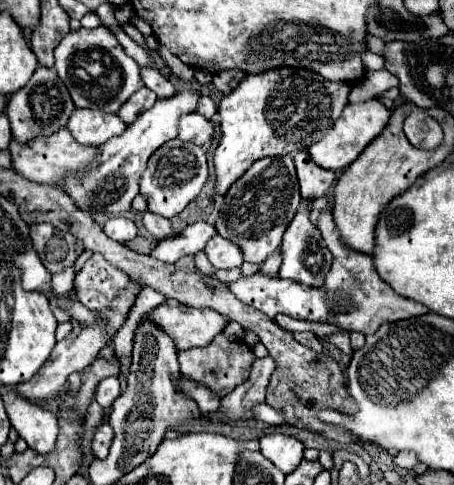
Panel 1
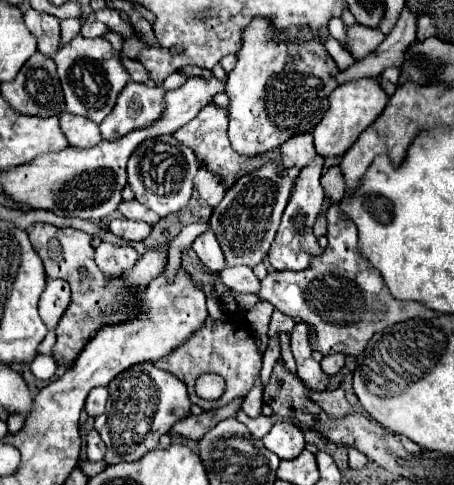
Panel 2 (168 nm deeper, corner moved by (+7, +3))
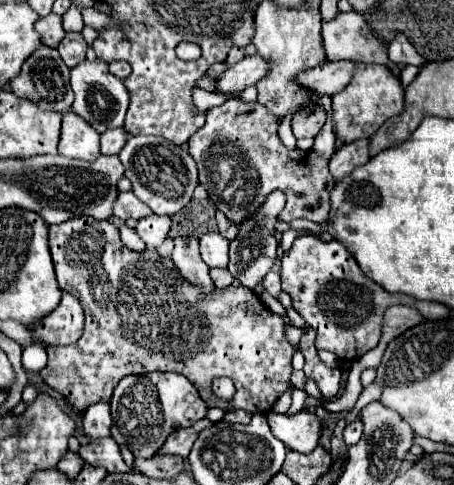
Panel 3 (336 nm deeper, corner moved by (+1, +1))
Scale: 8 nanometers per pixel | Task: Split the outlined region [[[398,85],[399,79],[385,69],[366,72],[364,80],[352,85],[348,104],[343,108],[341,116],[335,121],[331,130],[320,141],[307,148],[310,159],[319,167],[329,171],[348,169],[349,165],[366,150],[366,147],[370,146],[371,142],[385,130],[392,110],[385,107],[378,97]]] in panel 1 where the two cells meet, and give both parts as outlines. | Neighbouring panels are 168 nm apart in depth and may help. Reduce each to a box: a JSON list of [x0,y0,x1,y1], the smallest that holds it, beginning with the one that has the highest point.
[[348,69,399,103],[307,99,392,171]]

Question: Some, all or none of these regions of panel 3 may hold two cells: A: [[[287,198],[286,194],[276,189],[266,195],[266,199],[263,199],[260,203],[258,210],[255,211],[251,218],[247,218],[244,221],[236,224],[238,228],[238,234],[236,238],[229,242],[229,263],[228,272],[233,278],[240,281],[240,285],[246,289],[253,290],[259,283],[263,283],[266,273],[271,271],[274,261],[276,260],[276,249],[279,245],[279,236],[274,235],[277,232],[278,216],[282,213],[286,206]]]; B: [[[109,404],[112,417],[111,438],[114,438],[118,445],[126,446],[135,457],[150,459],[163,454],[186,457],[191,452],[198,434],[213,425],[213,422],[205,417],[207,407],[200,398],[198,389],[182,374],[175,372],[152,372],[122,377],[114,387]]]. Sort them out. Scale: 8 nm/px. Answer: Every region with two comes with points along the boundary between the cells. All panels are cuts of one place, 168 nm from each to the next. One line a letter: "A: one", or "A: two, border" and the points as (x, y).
A: one
B: two, border (204, 417), (197, 419), (188, 427), (176, 429), (163, 442), (158, 450), (159, 454)

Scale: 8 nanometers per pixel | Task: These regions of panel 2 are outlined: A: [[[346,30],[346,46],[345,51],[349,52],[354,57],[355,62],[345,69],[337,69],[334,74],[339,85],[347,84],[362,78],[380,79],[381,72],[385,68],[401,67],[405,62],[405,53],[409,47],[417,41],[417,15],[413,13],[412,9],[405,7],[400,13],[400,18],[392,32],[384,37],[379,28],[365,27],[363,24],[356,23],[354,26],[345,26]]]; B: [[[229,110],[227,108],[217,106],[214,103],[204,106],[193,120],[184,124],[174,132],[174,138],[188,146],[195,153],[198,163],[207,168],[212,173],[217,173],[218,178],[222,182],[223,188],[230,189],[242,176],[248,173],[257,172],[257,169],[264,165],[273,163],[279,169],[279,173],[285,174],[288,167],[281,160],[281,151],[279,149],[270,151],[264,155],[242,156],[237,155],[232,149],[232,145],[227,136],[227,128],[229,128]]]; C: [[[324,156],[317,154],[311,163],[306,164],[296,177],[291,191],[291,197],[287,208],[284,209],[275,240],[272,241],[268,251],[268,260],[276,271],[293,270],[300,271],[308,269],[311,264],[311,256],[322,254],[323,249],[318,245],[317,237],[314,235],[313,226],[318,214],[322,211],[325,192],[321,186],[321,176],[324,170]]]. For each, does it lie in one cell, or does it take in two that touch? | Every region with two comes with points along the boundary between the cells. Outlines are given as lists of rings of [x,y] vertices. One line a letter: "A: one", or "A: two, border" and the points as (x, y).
A: two, border (385, 37), (373, 51), (363, 58), (355, 60)
B: one
C: one

